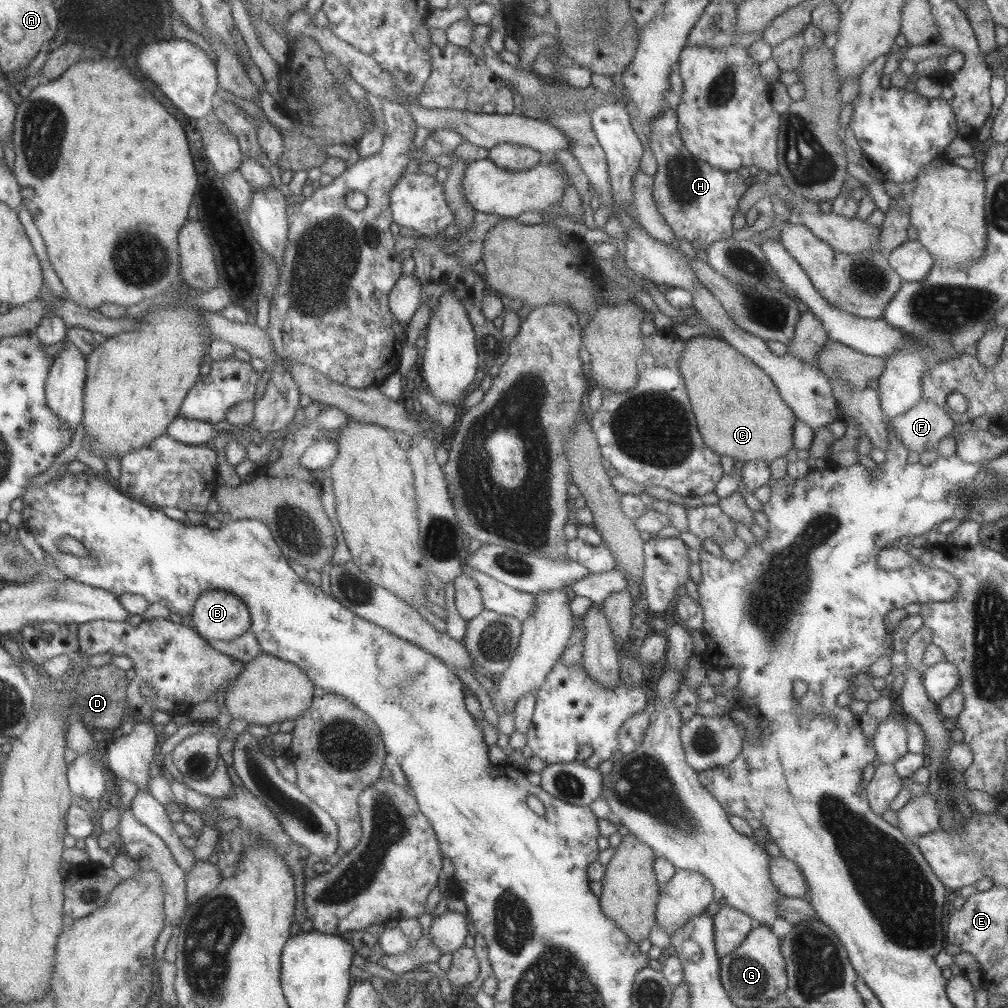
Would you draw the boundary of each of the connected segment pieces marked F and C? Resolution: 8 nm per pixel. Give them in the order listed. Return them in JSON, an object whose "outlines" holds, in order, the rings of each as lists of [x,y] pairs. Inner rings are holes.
{"outlines":[[[[922,398],[907,412],[887,420],[887,423],[908,452],[918,455],[936,448],[937,442],[948,436],[955,425],[934,402]]],[[[698,334],[695,337],[684,341],[683,352],[679,355],[678,369],[683,377],[684,386],[691,400],[691,408],[697,420],[697,428],[701,432],[701,438],[705,446],[708,446],[715,454],[720,456],[729,456],[737,466],[749,462],[750,460],[762,460],[765,464],[772,464],[776,459],[783,456],[788,456],[792,448],[792,430],[796,416],[791,412],[791,409],[779,397],[775,384],[769,379],[769,376],[762,371],[752,360],[743,356],[738,350],[735,350],[730,344],[727,344],[722,338],[708,337],[704,334]]]]}

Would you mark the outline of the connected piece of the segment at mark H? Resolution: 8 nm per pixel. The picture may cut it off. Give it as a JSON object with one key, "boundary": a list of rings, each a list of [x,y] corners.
{"boundary":[[[663,107],[662,111],[648,122],[648,144],[656,160],[656,172],[652,176],[652,199],[657,212],[663,217],[673,234],[673,243],[678,245],[680,240],[691,243],[695,251],[707,249],[715,241],[737,235],[731,228],[731,220],[736,212],[737,200],[747,190],[749,183],[739,176],[737,171],[721,171],[709,166],[699,157],[693,156],[683,146],[680,132],[677,128],[676,112],[670,107]]]}

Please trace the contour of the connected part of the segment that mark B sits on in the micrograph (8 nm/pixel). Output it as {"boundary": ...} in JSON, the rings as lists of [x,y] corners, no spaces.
{"boundary":[[[206,590],[197,597],[187,622],[206,641],[235,640],[250,627],[246,604],[224,590]]]}

